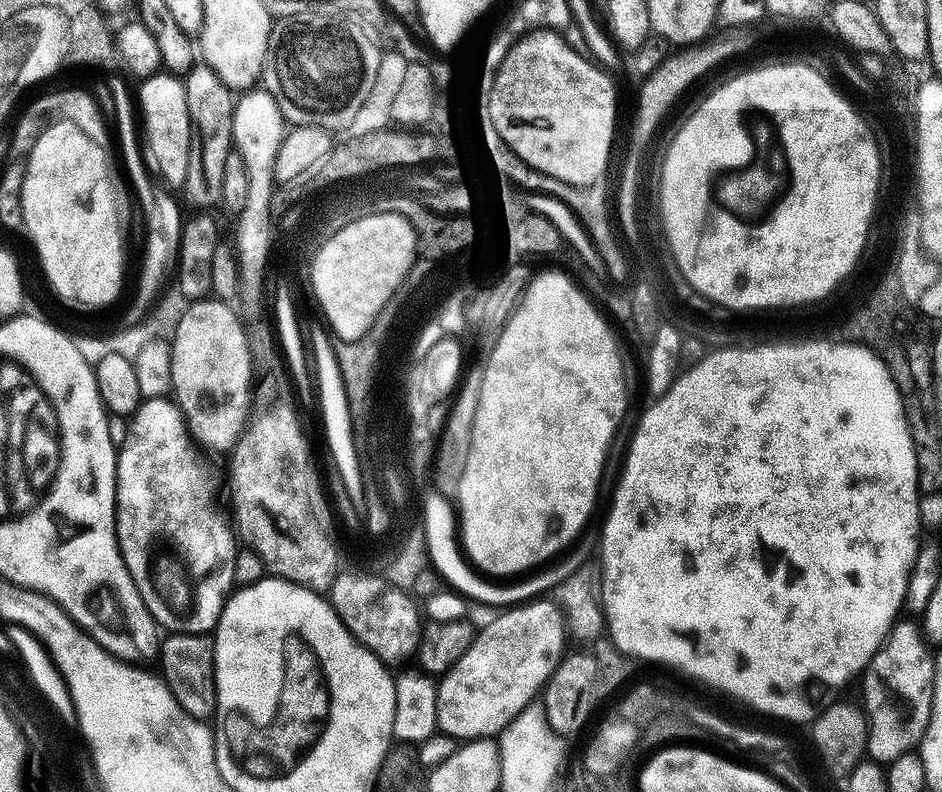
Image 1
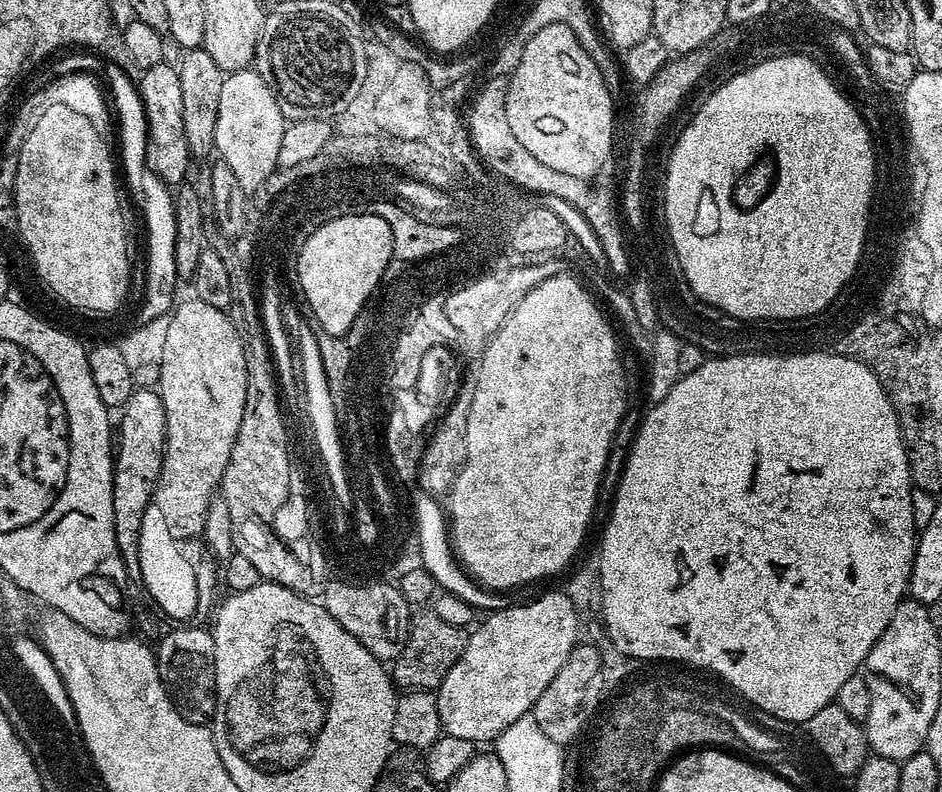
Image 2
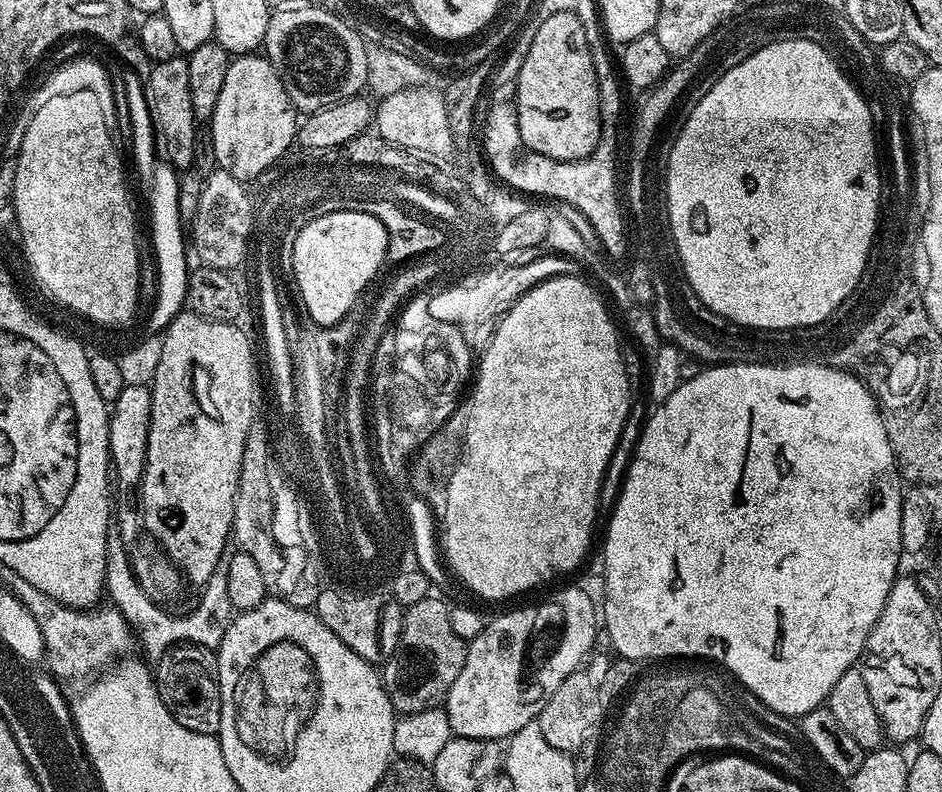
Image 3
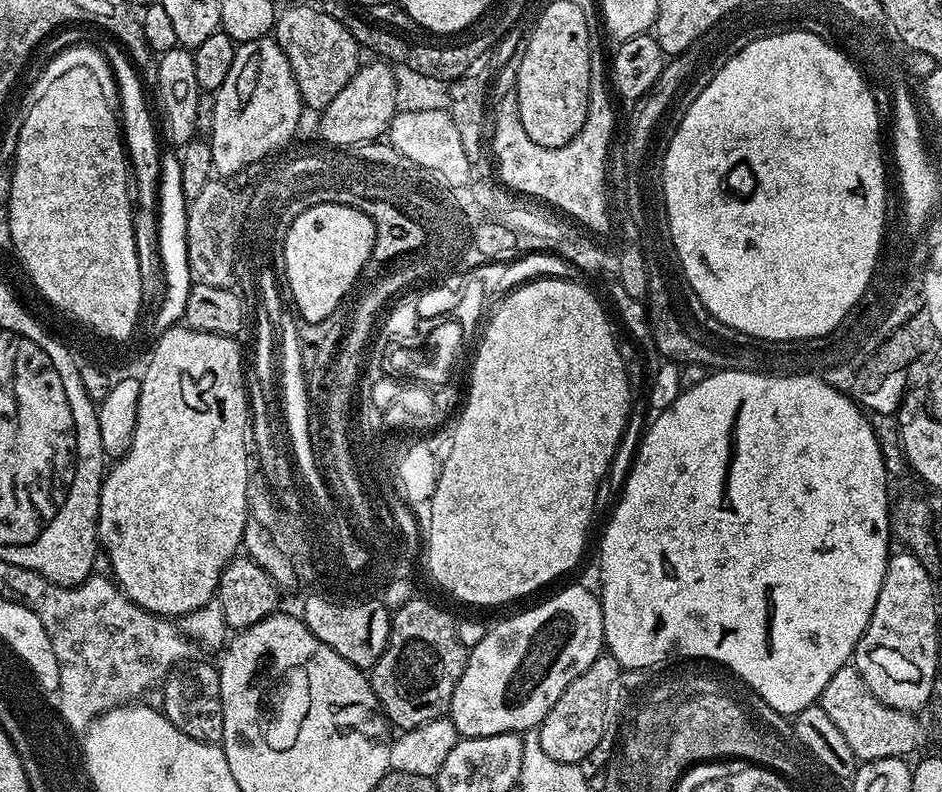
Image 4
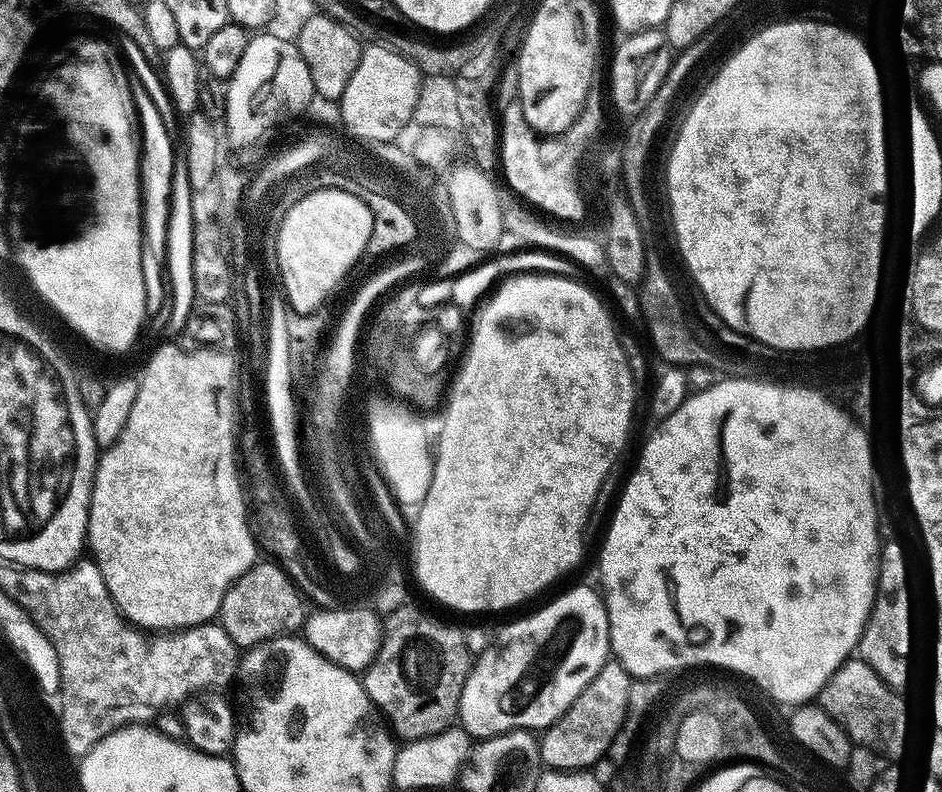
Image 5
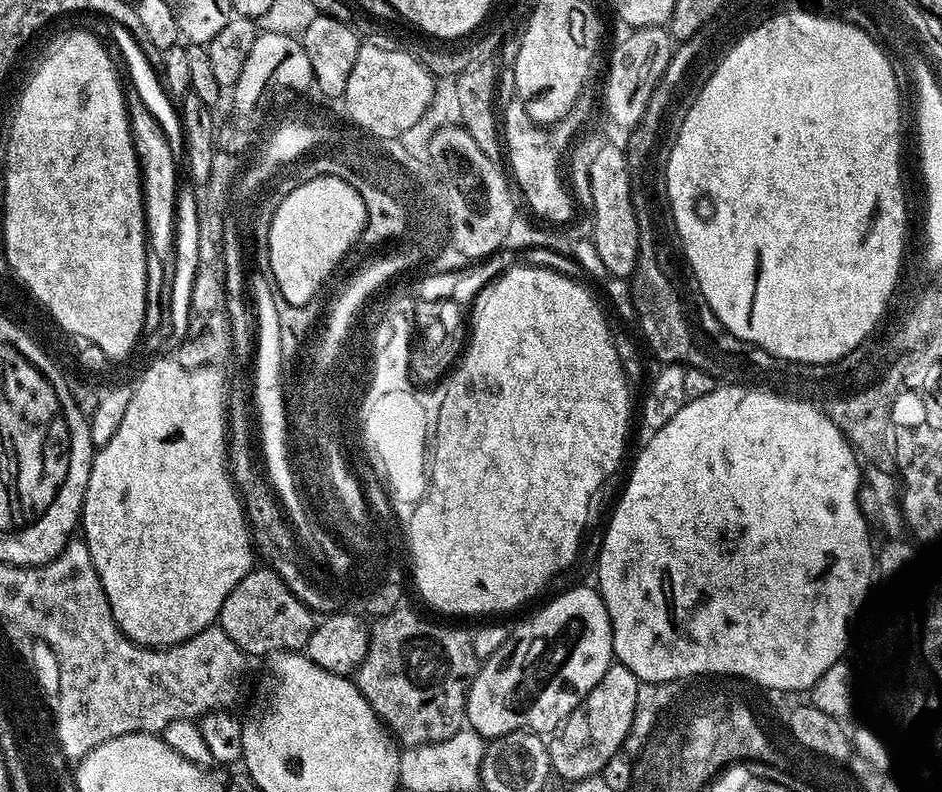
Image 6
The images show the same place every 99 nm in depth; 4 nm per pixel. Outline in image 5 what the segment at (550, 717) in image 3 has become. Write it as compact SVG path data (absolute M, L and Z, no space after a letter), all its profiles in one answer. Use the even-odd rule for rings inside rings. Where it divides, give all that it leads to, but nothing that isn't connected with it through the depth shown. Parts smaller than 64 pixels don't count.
M609 662L598 670L596 677L574 698L574 702L548 728L540 741L540 763L545 769L562 772L588 770L599 759L609 755L608 747L616 740L624 724L624 714L630 706L629 692L633 677L621 664Z

